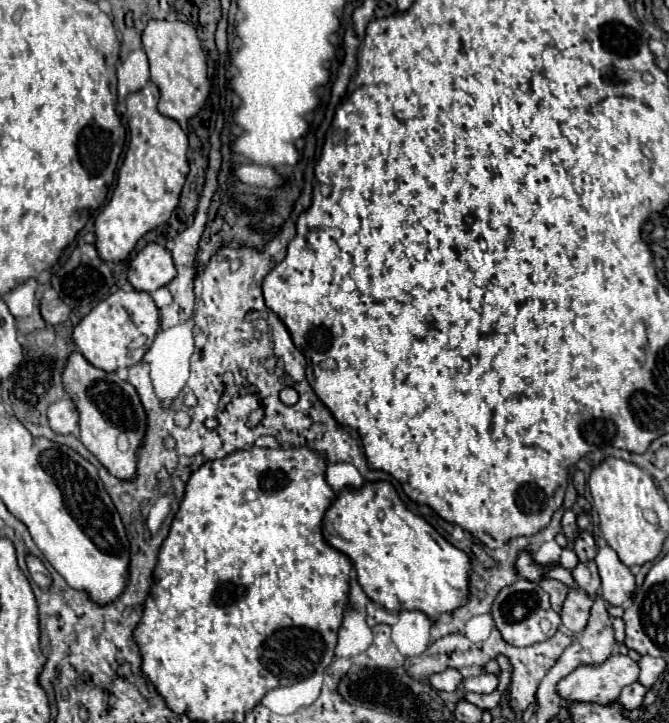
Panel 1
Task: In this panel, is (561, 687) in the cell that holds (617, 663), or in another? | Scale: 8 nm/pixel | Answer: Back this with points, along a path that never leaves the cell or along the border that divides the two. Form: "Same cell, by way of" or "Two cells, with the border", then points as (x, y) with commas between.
Same cell, by way of (571, 681)

